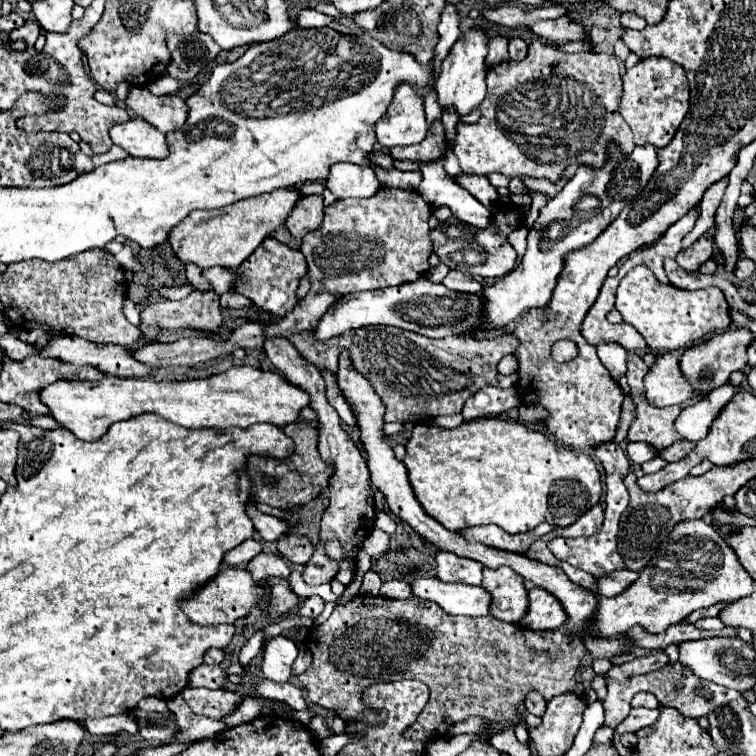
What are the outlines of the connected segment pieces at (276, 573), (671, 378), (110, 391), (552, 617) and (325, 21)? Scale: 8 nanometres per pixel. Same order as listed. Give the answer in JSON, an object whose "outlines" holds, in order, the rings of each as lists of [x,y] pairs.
{"outlines":[[[[272,551],[260,553],[258,557],[254,557],[246,569],[250,569],[250,575],[254,577],[254,581],[264,581],[268,577],[280,577],[290,583],[290,567],[278,553],[272,553]]],[[[658,353],[658,361],[644,377],[644,385],[648,403],[654,407],[680,405],[698,395],[682,375],[680,357],[676,353]]],[[[234,365],[228,371],[204,377],[204,379],[188,379],[188,381],[156,381],[156,379],[120,379],[120,377],[104,377],[98,381],[56,381],[54,385],[48,385],[40,393],[42,403],[50,409],[50,417],[62,425],[62,429],[68,429],[82,441],[96,441],[106,433],[106,429],[112,423],[126,421],[130,417],[142,415],[142,413],[160,413],[168,421],[182,425],[186,429],[198,429],[198,427],[216,427],[216,429],[228,429],[228,427],[250,427],[254,423],[272,423],[276,427],[284,427],[298,419],[300,411],[308,407],[310,395],[286,381],[276,371],[262,371],[254,369],[250,365]]],[[[534,587],[528,591],[528,595],[530,595],[530,605],[528,613],[522,619],[522,627],[532,631],[554,631],[564,625],[568,615],[562,603],[552,593]]],[[[302,11],[298,17],[298,27],[308,29],[308,27],[326,27],[330,23],[334,23],[336,19],[330,15],[324,15],[320,11]]]]}

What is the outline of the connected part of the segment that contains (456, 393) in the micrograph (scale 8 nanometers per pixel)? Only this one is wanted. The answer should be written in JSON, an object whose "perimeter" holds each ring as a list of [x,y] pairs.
{"perimeter":[[[362,327],[362,329],[354,329],[350,333],[342,333],[342,337],[332,337],[330,341],[314,341],[314,337],[310,337],[310,333],[314,333],[314,331],[308,329],[306,333],[290,335],[290,341],[302,353],[302,357],[306,357],[318,369],[330,369],[336,373],[340,349],[346,347],[352,355],[352,363],[354,363],[356,371],[360,371],[374,385],[376,393],[384,401],[384,405],[386,405],[384,421],[408,423],[408,421],[426,421],[426,419],[432,419],[438,415],[456,415],[462,411],[464,401],[472,393],[478,393],[478,389],[486,387],[486,385],[508,389],[508,387],[516,387],[516,383],[518,383],[518,373],[500,375],[496,369],[498,361],[504,355],[516,353],[516,349],[518,349],[518,339],[512,333],[496,337],[496,339],[474,339],[472,335],[428,339],[418,333],[410,333],[410,331],[402,331],[402,329]]]}

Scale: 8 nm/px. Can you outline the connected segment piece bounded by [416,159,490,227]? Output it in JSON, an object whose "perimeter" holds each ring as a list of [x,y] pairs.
{"perimeter":[[[444,161],[422,163],[422,183],[418,185],[418,193],[430,207],[448,207],[458,221],[464,221],[474,227],[486,227],[490,223],[490,211],[474,201],[466,189],[454,183],[444,171]]]}

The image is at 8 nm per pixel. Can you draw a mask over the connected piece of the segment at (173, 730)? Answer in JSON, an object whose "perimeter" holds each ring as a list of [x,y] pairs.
{"perimeter":[[[156,697],[142,699],[134,709],[134,715],[138,717],[140,735],[146,741],[164,743],[170,741],[180,731],[174,713],[166,707],[166,701],[162,699]]]}

